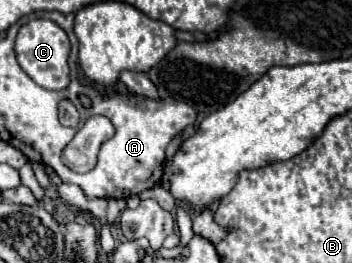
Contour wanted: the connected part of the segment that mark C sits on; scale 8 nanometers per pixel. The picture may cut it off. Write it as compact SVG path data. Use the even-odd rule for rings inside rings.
M32 19L30 23L22 25L16 37L16 57L22 69L44 89L60 91L70 85L70 67L68 67L68 55L70 55L70 41L66 31L56 25L50 19Z

